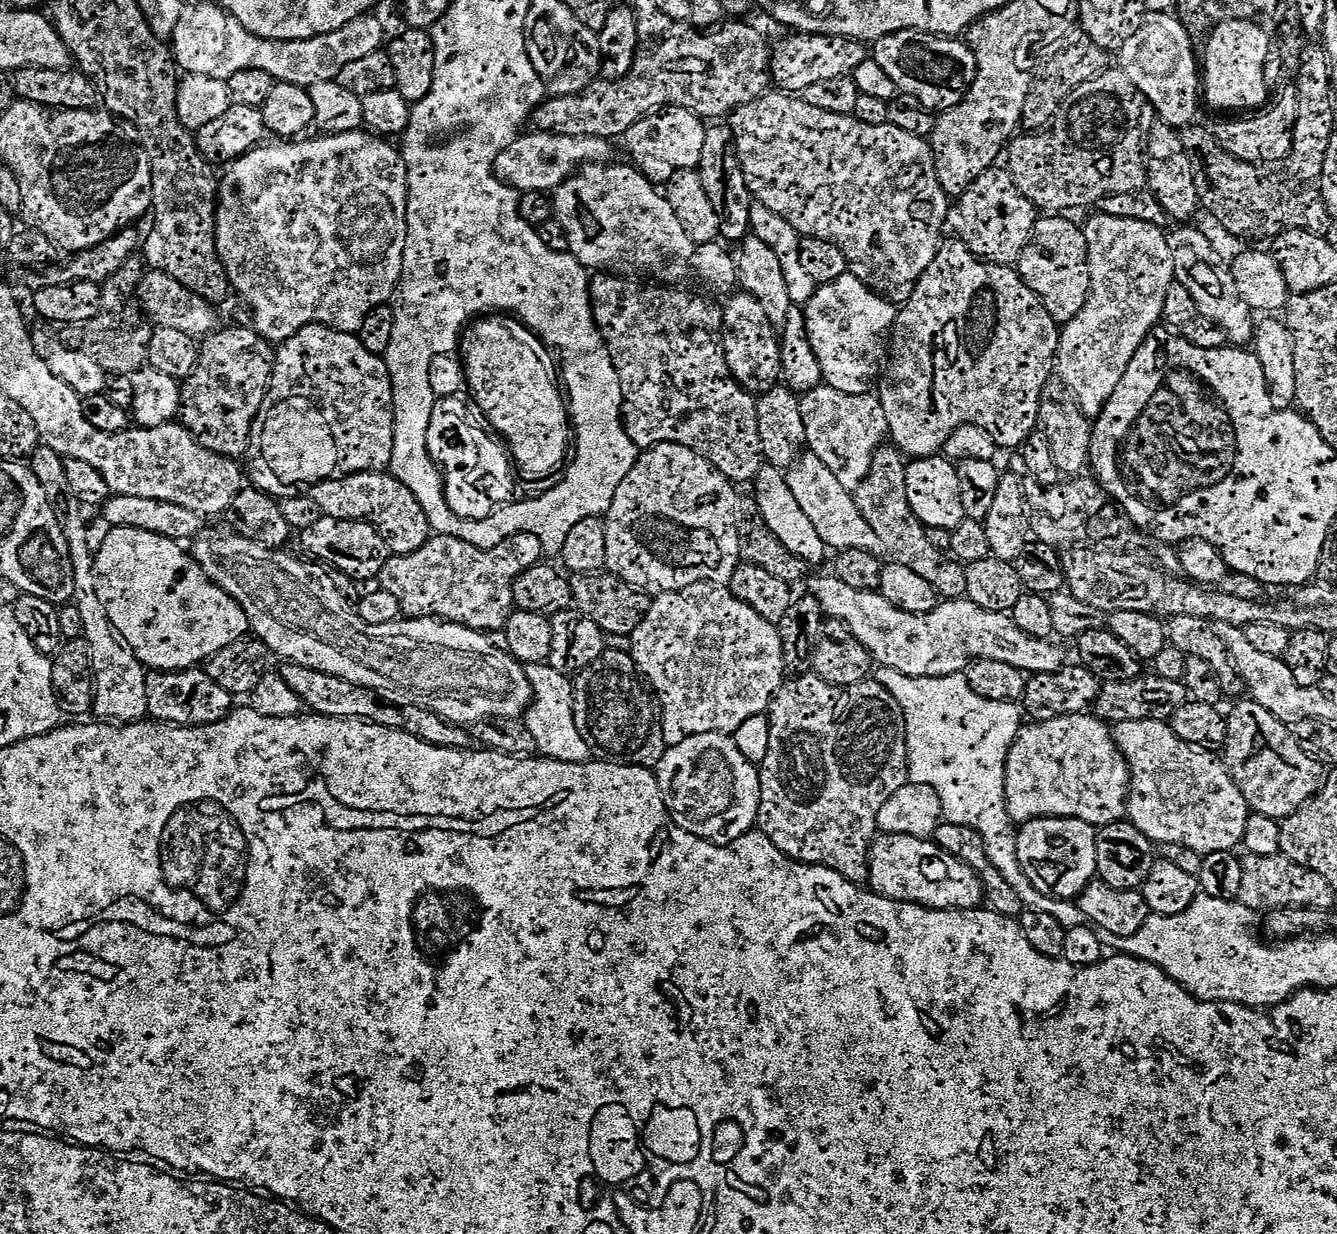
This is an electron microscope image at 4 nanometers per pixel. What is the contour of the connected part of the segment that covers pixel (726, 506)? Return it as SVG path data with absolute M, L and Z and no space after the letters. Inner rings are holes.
M654 446L641 451L635 466L630 470L630 474L624 479L622 486L618 486L618 490L614 494L614 502L610 506L608 513L606 513L608 526L606 532L607 571L611 572L613 576L623 576L627 584L646 586L647 591L652 594L681 592L689 588L689 586L701 583L702 578L708 578L704 576L713 576L716 579L713 581L719 582L721 585L731 585L734 574L742 563L742 532L740 536L740 528L736 525L736 511L740 508L740 496L736 492L739 492L737 485L727 480L709 460L702 458L694 450L690 450L686 446ZM676 568L688 568L688 573L685 574L684 580L675 580L672 577L676 572Z

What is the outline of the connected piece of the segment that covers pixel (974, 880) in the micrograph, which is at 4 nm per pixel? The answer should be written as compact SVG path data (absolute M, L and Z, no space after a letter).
M881 835L870 849L867 883L871 891L891 900L921 904L923 908L978 908L985 903L984 884L964 860L936 845L935 839Z

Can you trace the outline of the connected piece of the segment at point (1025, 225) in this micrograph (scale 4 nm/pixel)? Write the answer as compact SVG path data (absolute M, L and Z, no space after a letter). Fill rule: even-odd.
M993 166L971 184L951 205L947 227L981 259L994 264L1015 265L1036 229L1037 205L1023 187L1001 166Z

